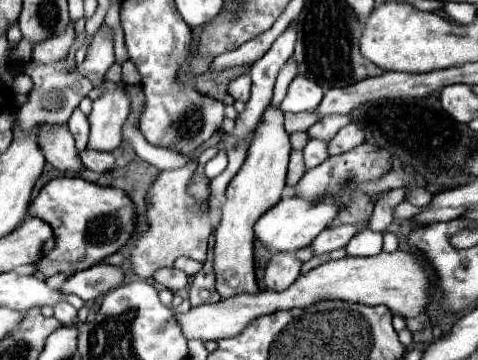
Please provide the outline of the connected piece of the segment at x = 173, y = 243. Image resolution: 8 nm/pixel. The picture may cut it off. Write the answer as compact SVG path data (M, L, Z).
M190 162L180 170L164 170L152 184L148 192L148 230L138 236L136 246L130 254L132 270L142 276L150 278L160 268L170 268L178 256L188 256L198 262L206 260L206 248L208 238L212 234L210 214L208 214L208 202L202 202L202 206L194 206L194 198L188 194L190 178L196 170L196 164Z

